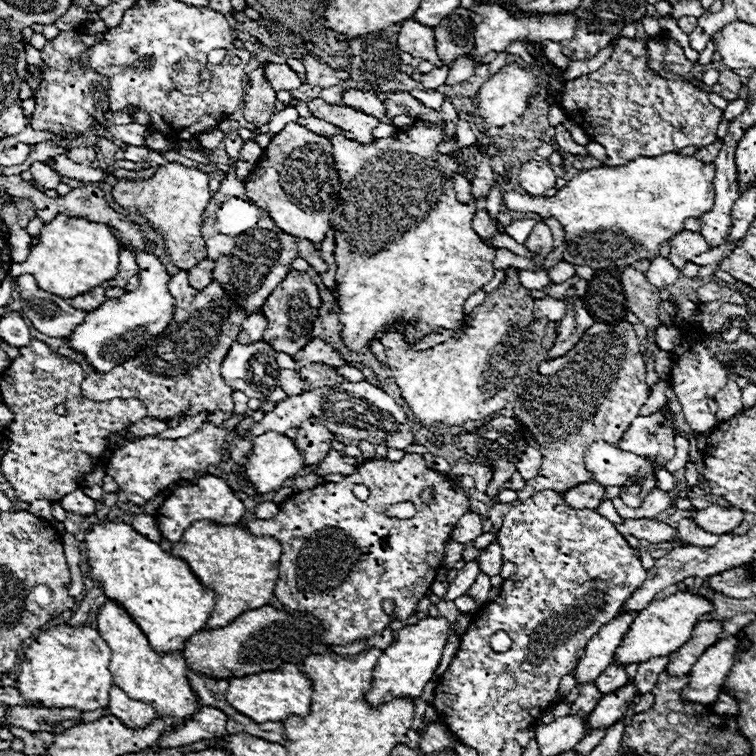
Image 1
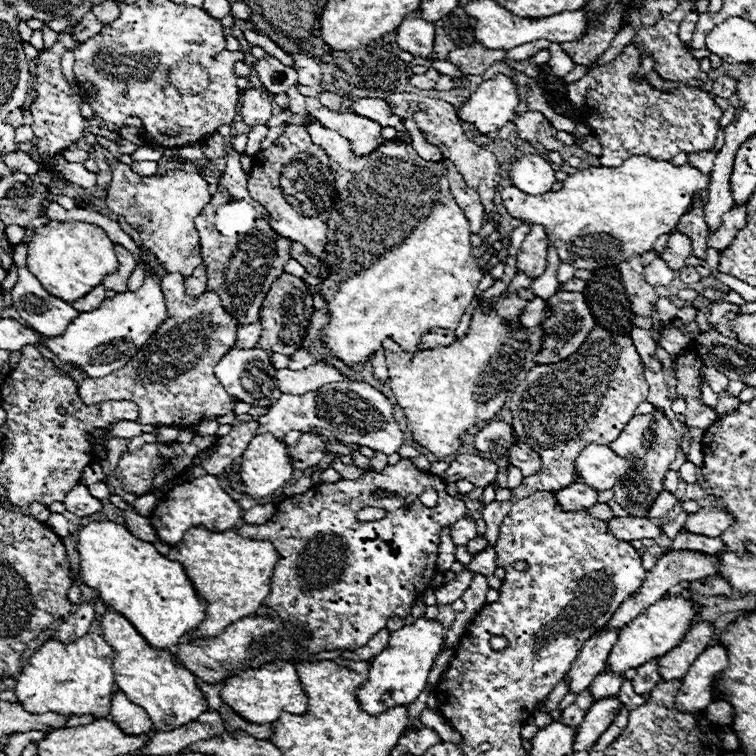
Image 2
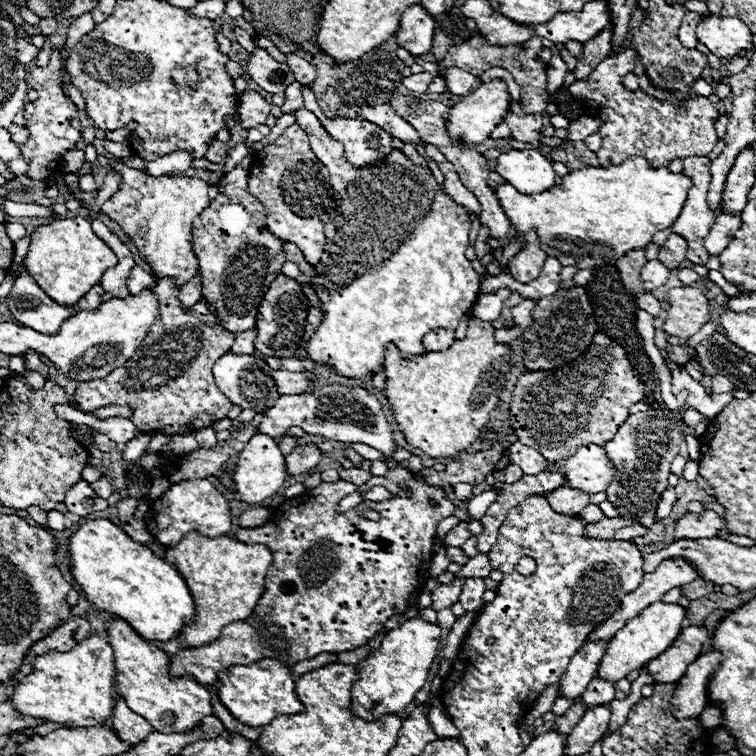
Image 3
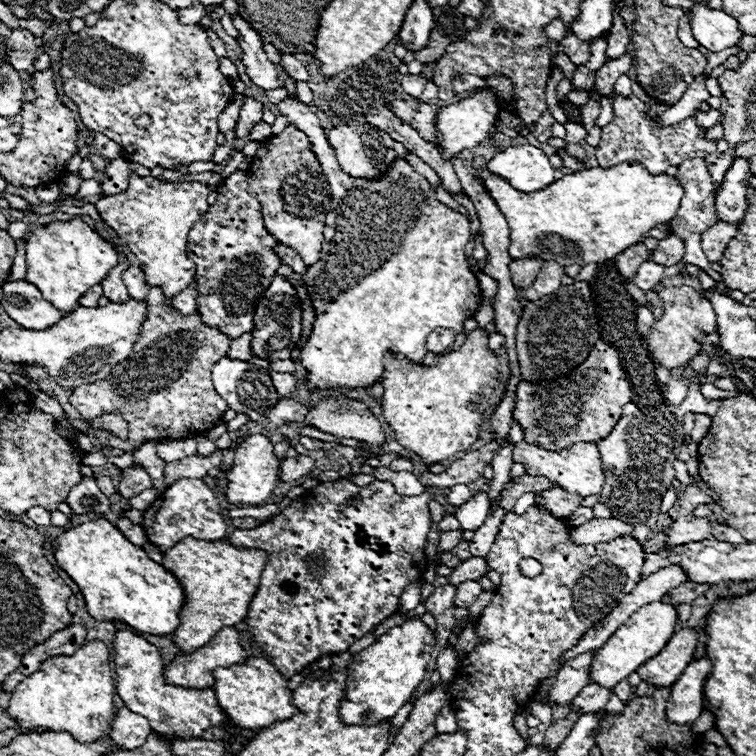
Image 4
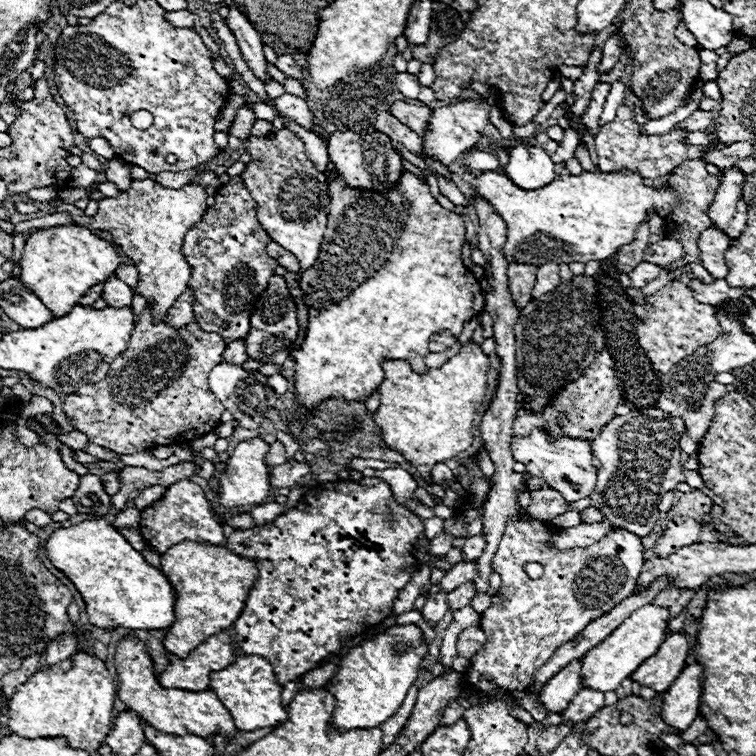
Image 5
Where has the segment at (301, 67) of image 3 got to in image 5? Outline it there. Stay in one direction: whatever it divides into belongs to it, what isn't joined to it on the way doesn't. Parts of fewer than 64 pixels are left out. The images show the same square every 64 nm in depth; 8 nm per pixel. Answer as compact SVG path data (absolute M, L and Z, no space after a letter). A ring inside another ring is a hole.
M290 54L278 56L278 62L274 64L280 72L284 72L290 78L302 78L302 68L296 64L296 60Z

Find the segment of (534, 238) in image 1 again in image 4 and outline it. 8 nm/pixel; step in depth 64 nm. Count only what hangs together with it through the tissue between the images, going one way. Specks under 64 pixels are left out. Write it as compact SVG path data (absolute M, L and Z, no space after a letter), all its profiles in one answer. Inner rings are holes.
M516 258L516 260L512 260L508 266L510 266L510 276L512 276L514 286L528 288L536 280L536 276L540 274L542 264L544 264L542 258Z

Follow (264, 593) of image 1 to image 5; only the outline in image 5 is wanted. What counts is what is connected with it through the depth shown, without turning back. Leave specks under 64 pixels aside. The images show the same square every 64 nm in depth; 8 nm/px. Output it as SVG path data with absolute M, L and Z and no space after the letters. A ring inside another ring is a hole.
M184 540L162 554L162 572L176 590L176 622L164 636L164 646L174 656L188 656L196 646L216 632L230 628L244 610L246 598L258 578L254 560L240 558L226 546Z

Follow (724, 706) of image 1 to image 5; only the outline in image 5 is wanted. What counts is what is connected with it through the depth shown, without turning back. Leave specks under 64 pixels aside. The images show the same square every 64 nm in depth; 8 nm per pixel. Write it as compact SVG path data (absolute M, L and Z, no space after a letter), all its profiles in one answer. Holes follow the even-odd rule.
M698 716L690 726L688 730L682 734L682 742L694 742L700 734L704 734L708 730L708 722L704 716Z

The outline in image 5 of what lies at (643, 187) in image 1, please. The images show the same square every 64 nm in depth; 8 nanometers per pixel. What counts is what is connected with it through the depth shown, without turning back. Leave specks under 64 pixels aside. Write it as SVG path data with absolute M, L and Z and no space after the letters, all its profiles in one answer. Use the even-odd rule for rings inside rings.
M618 170L618 172L582 172L578 176L566 174L556 178L554 182L546 184L540 190L522 190L504 174L498 172L482 172L472 180L472 188L478 196L492 202L496 212L504 218L508 226L508 242L504 244L504 254L508 262L524 262L524 264L570 264L570 262L590 262L590 260L606 260L614 256L624 244L630 244L636 238L636 228L642 222L648 222L648 210L658 216L668 216L676 208L676 190L668 186L650 188L644 186L644 178L632 170Z

